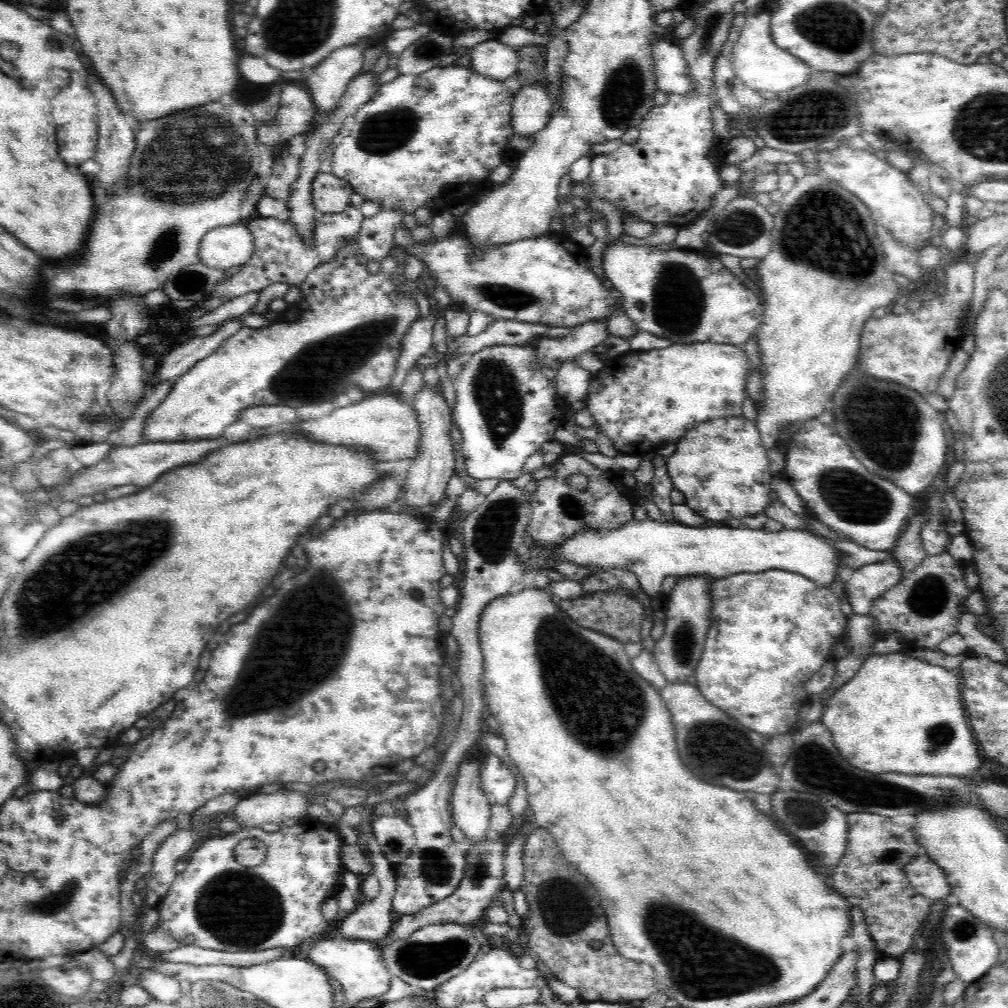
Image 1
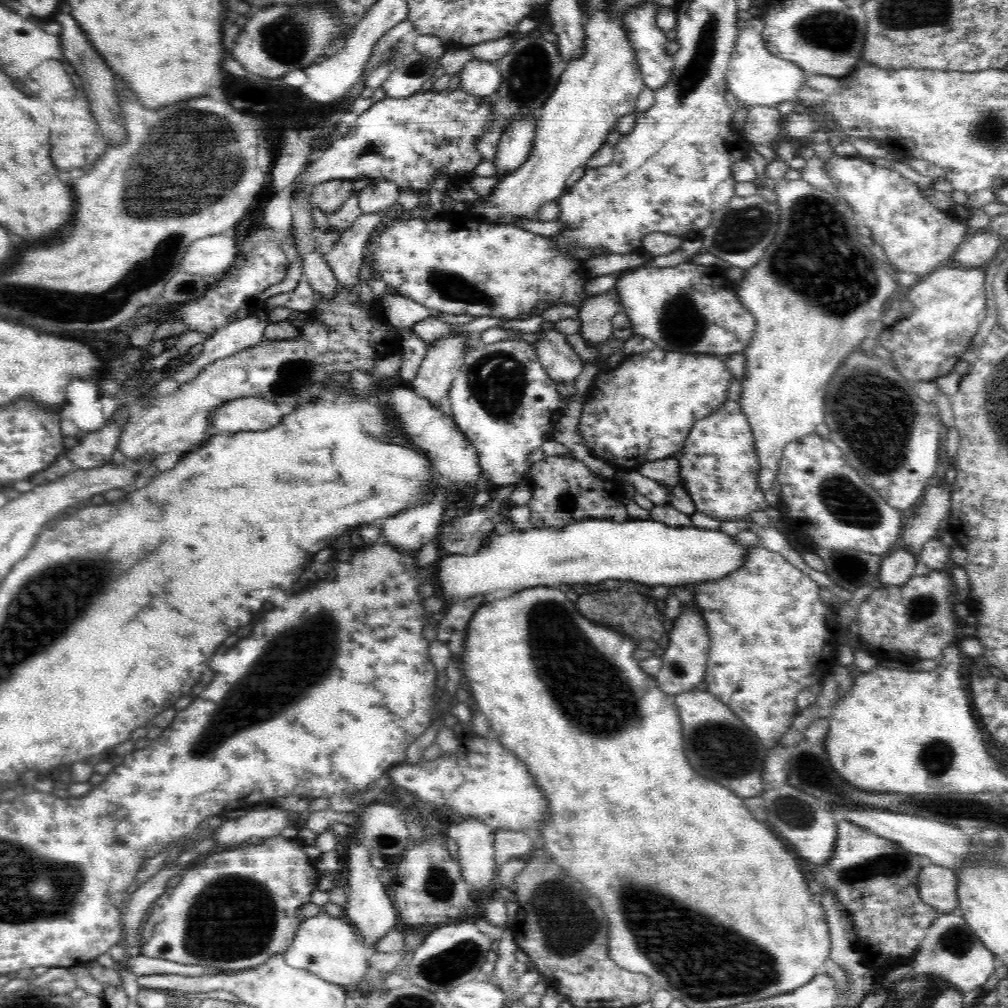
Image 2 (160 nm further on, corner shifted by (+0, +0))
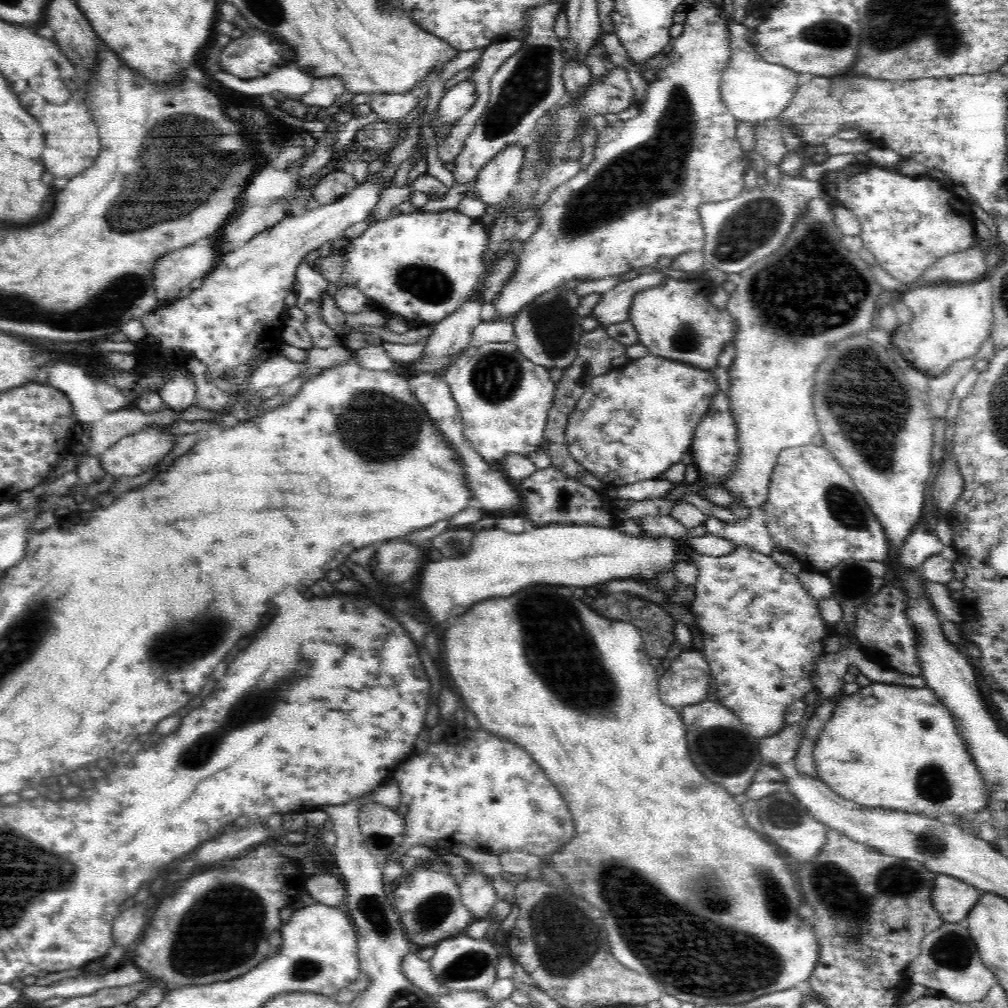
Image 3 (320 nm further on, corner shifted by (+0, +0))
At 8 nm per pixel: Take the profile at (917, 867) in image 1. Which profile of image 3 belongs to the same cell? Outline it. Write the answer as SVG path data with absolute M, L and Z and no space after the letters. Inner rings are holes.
M936 874L936 890L932 902L945 922L966 921L980 900L982 892L974 885L950 875Z

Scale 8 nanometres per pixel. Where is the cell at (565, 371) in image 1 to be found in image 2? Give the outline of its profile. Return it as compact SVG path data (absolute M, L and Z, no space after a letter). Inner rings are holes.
M546 322L534 332L533 349L550 378L572 386L582 372L583 361L568 343L567 334L558 331L553 324Z

